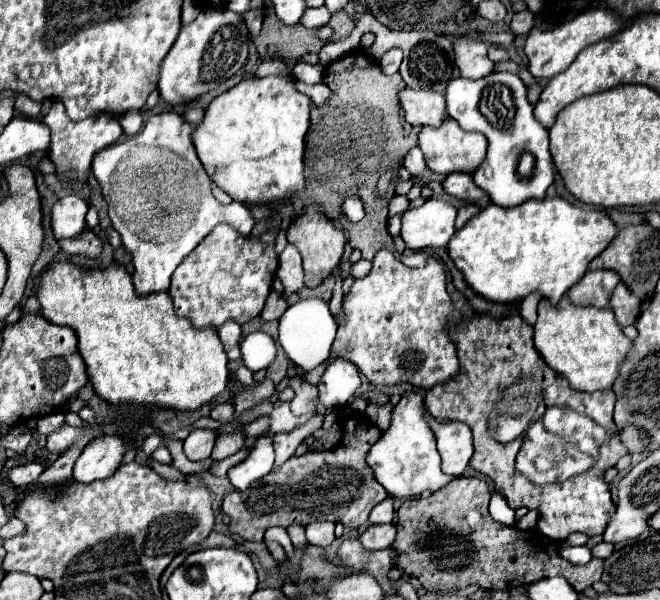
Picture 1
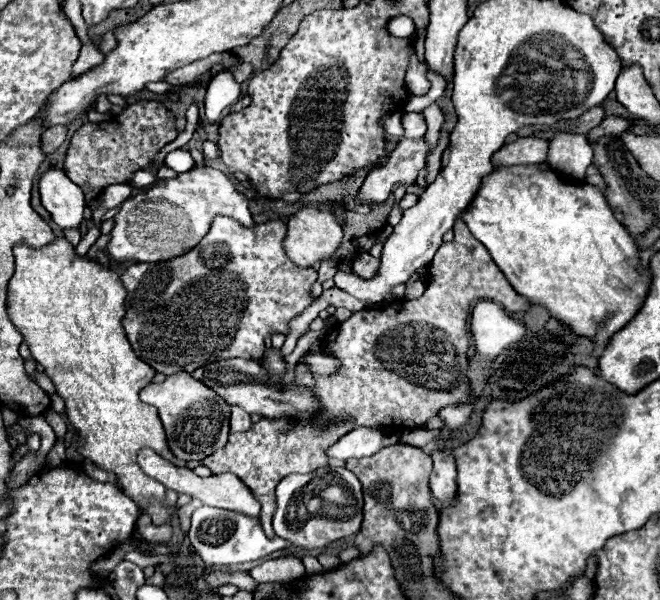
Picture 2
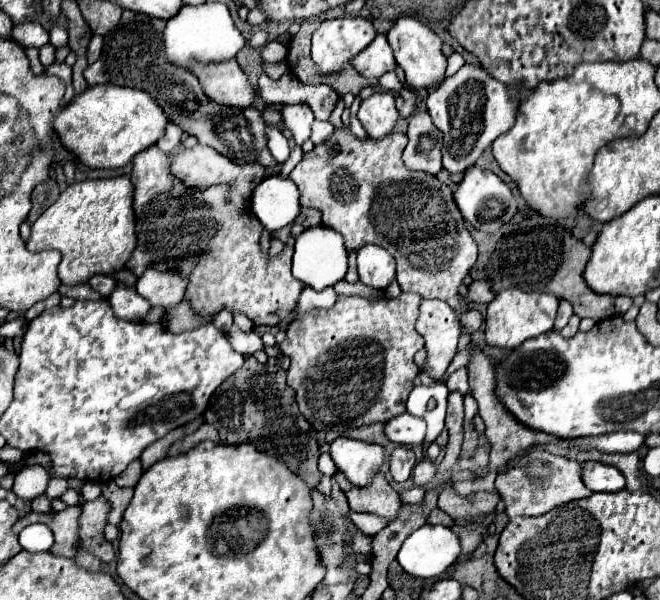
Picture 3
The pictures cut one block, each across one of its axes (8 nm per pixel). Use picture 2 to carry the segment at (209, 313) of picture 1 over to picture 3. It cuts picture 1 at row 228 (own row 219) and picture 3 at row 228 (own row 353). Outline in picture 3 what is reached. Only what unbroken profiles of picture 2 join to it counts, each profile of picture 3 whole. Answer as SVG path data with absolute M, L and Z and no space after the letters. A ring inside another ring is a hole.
M156 146L154 148L148 148L146 152L140 152L134 160L134 170L132 170L132 186L134 186L134 214L136 214L136 238L138 238L138 244L130 256L130 260L126 262L126 268L136 276L140 278L144 274L144 270L148 268L156 268L160 272L176 272L176 274L182 274L186 276L190 282L188 282L188 288L186 288L186 296L190 300L190 306L196 314L200 316L216 316L218 312L222 310L228 310L232 314L240 312L240 314L246 314L254 324L266 324L266 326L278 326L296 306L298 302L298 296L302 294L304 286L300 284L300 280L296 280L292 276L292 248L290 246L284 246L282 252L278 256L270 256L268 252L262 252L260 248L260 234L264 230L264 226L260 224L260 220L252 214L250 208L238 208L234 204L230 204L228 200L228 194L230 194L230 186L228 184L216 184L216 186L210 186L210 188L186 188L178 178L174 178L170 172L168 172L168 164L166 164L166 154L160 152Z

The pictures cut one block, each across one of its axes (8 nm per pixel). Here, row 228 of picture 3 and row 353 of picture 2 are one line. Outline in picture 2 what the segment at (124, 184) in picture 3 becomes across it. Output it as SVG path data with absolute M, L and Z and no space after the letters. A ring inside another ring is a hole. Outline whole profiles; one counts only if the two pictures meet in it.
M64 236L42 248L30 248L28 244L20 242L14 246L14 256L16 272L8 286L8 316L24 336L32 358L46 370L56 386L56 392L64 398L66 416L80 434L78 452L84 458L90 458L96 466L116 472L118 488L138 504L142 514L152 516L156 526L166 524L176 512L176 506L162 506L166 488L160 482L154 482L154 478L142 474L140 466L136 464L136 456L138 450L146 446L176 466L184 466L184 462L178 462L174 454L166 450L166 434L162 430L158 410L154 410L154 406L146 406L138 398L138 392L152 382L154 370L150 370L150 366L146 366L146 362L134 354L130 342L126 342L126 334L120 324L124 318L126 290L120 282L118 268L102 266L88 256L76 254L74 246Z

